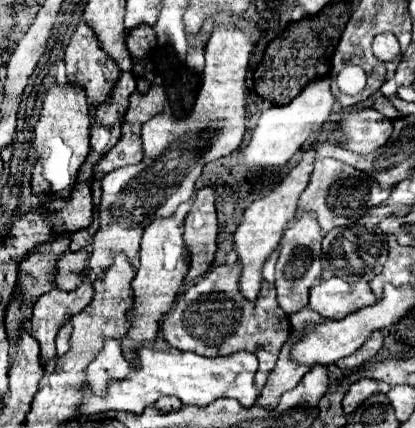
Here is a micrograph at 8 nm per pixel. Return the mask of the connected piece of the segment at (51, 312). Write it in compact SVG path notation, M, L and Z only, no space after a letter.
M89 268L83 270L83 280L73 292L63 292L53 288L43 294L33 306L31 336L41 346L41 360L47 364L55 358L55 334L69 320L69 316L81 312L93 298L93 282L89 278Z

